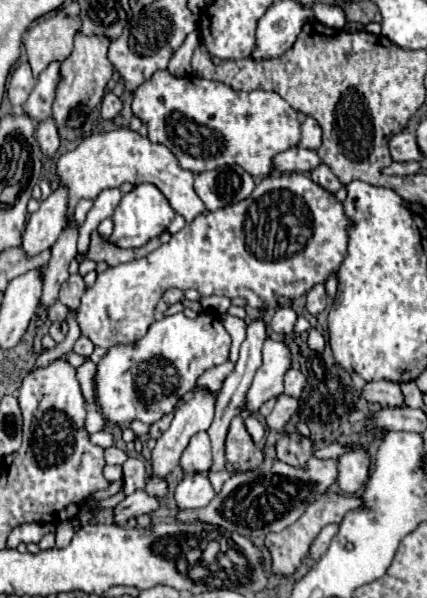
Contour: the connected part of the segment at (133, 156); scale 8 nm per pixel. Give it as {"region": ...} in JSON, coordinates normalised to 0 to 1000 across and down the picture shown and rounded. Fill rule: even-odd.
{"region":[[[281,214],[262,221],[220,224],[206,231],[192,231],[192,237],[145,258],[131,271],[131,291],[141,298],[141,311],[159,318],[159,358],[155,358],[155,381],[169,368],[173,344],[192,331],[220,334],[239,318],[248,314],[276,314],[290,304],[304,308],[361,308],[398,338],[412,358],[422,358],[436,371],[450,371],[464,358],[487,358],[473,334],[454,321],[454,291],[440,284],[426,284],[417,278],[412,261],[384,247],[379,241],[356,241],[347,231],[328,227],[323,221],[304,214]]]}

